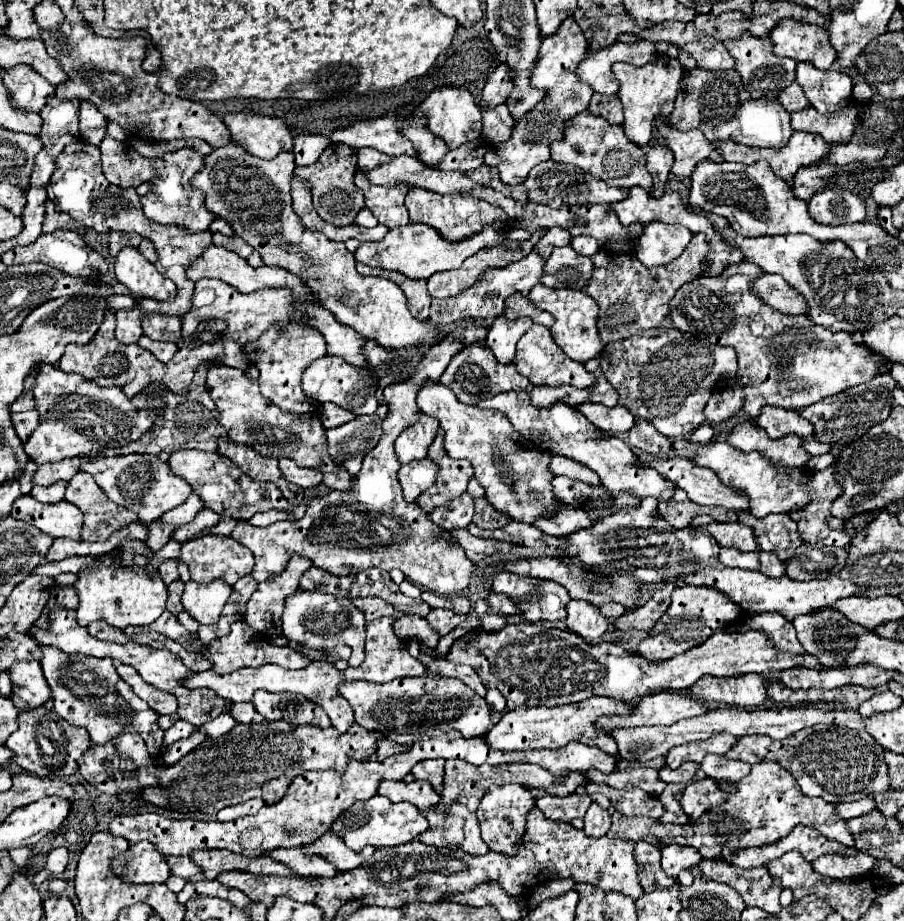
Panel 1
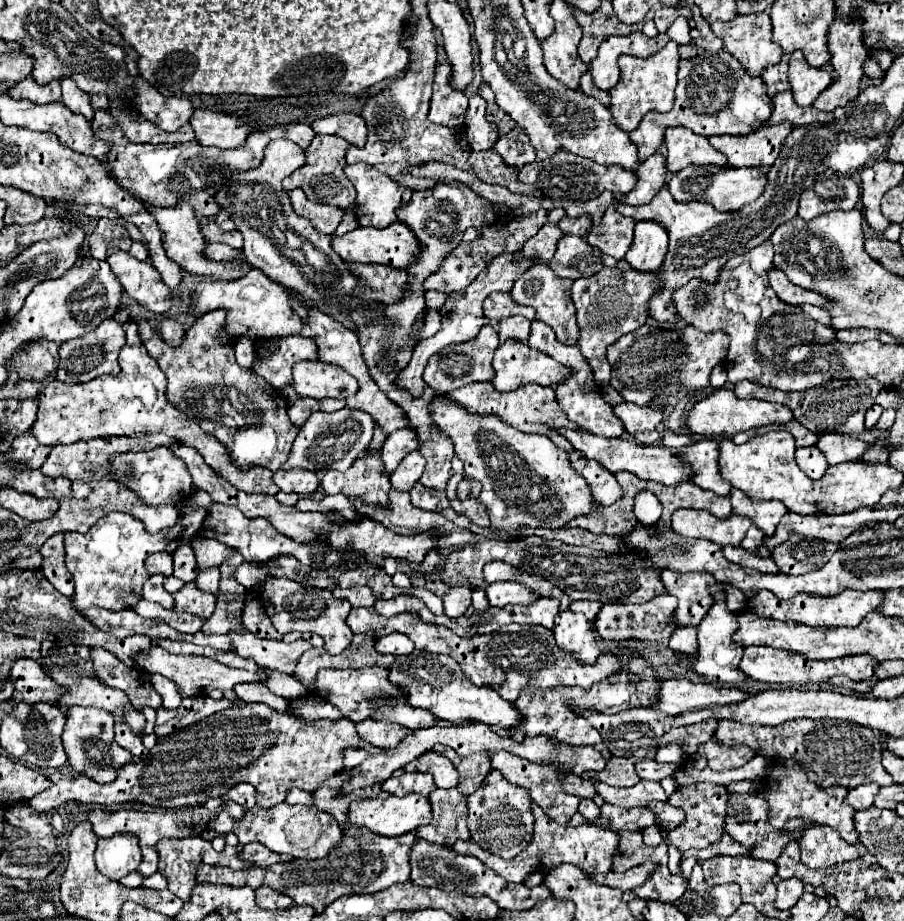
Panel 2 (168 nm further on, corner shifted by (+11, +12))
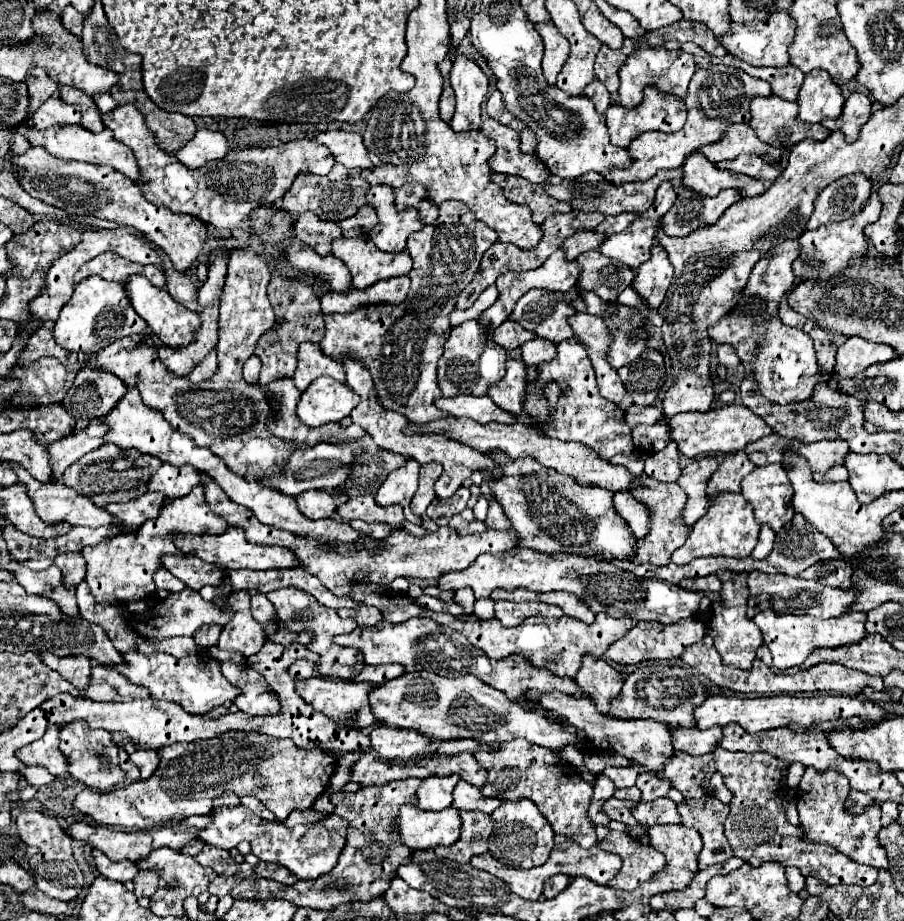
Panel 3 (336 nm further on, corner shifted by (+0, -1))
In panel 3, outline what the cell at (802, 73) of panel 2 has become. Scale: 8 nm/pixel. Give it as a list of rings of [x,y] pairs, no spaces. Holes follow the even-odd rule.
[[[823,70],[805,74],[799,90],[799,118],[803,122],[821,122],[823,118],[835,118],[843,110],[843,94],[839,86]]]

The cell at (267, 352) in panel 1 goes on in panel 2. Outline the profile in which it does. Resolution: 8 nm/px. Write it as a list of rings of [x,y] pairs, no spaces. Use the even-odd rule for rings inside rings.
[[[288,335],[280,339],[280,347],[270,353],[264,349],[256,349],[256,361],[252,369],[256,375],[264,377],[272,387],[280,389],[290,385],[292,381],[292,365],[302,359],[318,359],[318,347],[308,337]]]

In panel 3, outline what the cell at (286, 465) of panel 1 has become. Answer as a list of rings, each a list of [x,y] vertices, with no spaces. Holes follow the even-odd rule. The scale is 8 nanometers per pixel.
[[[309,490],[309,492],[301,492],[299,496],[295,496],[297,508],[301,510],[301,514],[305,514],[311,520],[317,518],[327,518],[333,514],[333,510],[337,508],[331,494],[325,490]]]

